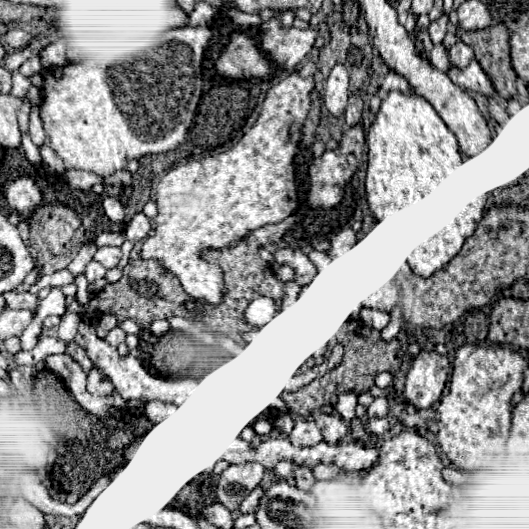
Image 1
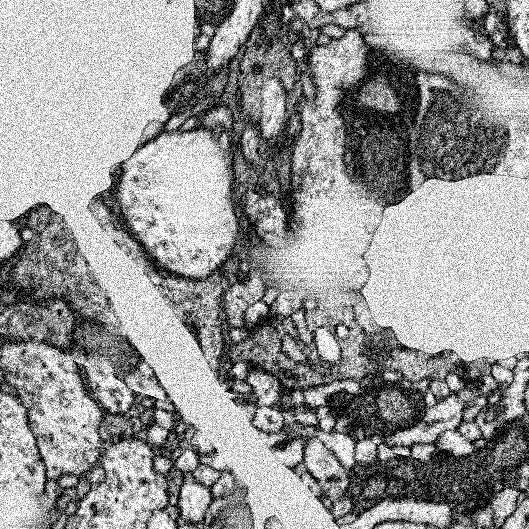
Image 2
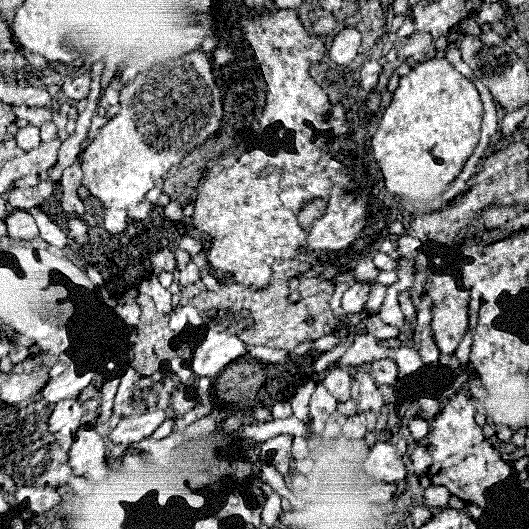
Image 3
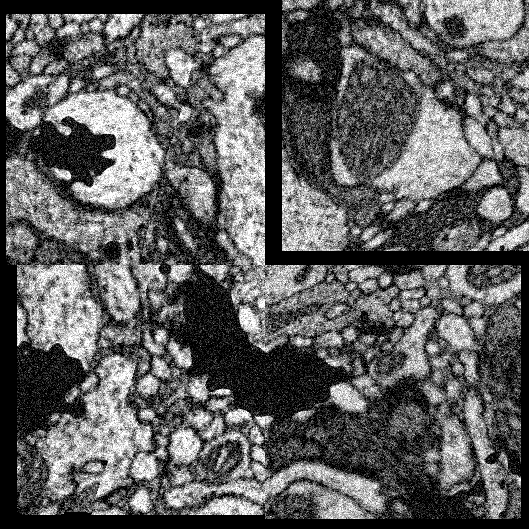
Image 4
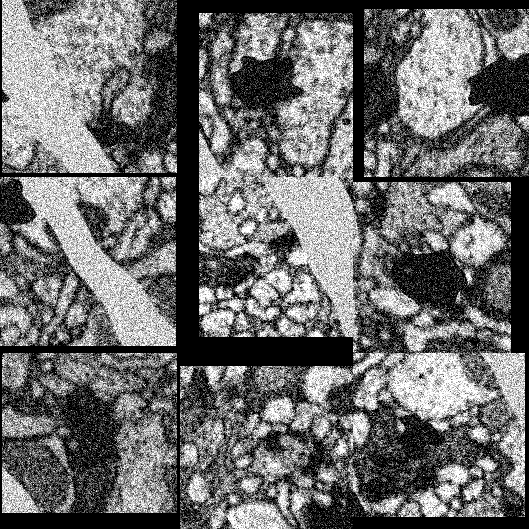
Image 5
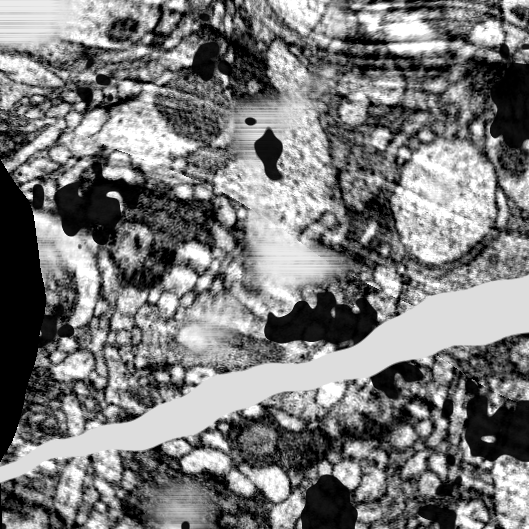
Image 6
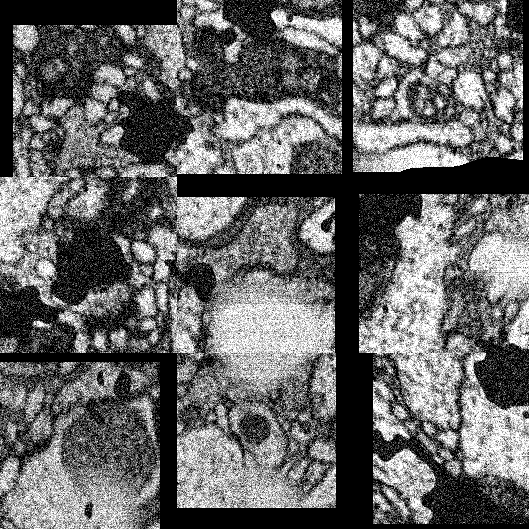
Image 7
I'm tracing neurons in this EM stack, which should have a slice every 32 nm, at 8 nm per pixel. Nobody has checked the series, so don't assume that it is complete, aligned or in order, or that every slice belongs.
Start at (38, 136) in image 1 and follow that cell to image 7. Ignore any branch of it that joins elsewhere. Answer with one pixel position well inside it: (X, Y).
(10, 468)

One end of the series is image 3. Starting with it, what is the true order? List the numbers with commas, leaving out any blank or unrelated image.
3, 5, 7, 6, 4, 2, 1

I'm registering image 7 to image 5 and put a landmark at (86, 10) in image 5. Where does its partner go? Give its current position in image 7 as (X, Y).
(378, 323)

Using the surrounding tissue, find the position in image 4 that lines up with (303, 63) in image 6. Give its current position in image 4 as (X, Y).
(220, 55)

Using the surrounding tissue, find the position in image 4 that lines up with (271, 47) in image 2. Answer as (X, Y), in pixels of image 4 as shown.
(169, 26)

